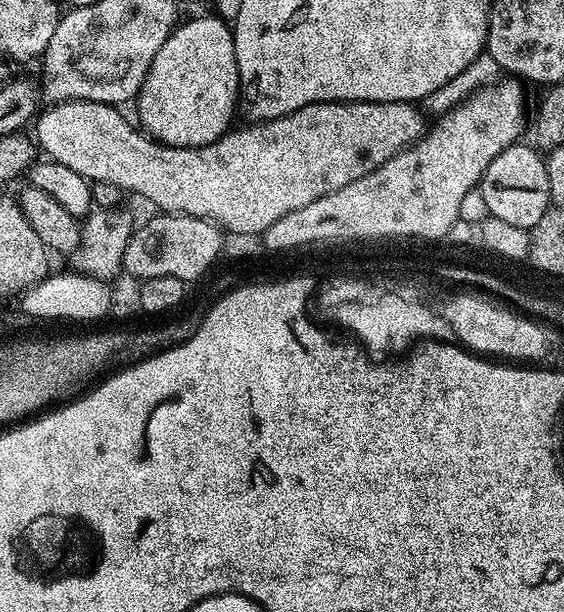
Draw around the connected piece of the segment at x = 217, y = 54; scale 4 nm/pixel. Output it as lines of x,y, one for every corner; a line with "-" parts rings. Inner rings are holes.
196,17
185,25
177,24
162,43
134,106
140,116
139,128
152,140
176,149
193,149
214,143
229,132
239,99
240,76
229,22
220,17

